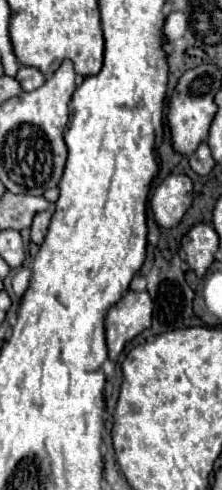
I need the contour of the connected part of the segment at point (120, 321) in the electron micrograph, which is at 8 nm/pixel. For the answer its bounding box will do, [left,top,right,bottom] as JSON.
[105,291,153,361]

